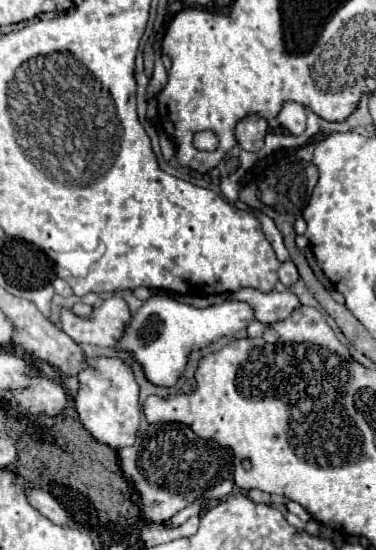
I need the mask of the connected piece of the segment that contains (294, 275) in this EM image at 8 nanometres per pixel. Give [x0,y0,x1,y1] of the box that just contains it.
[279,261,299,287]

